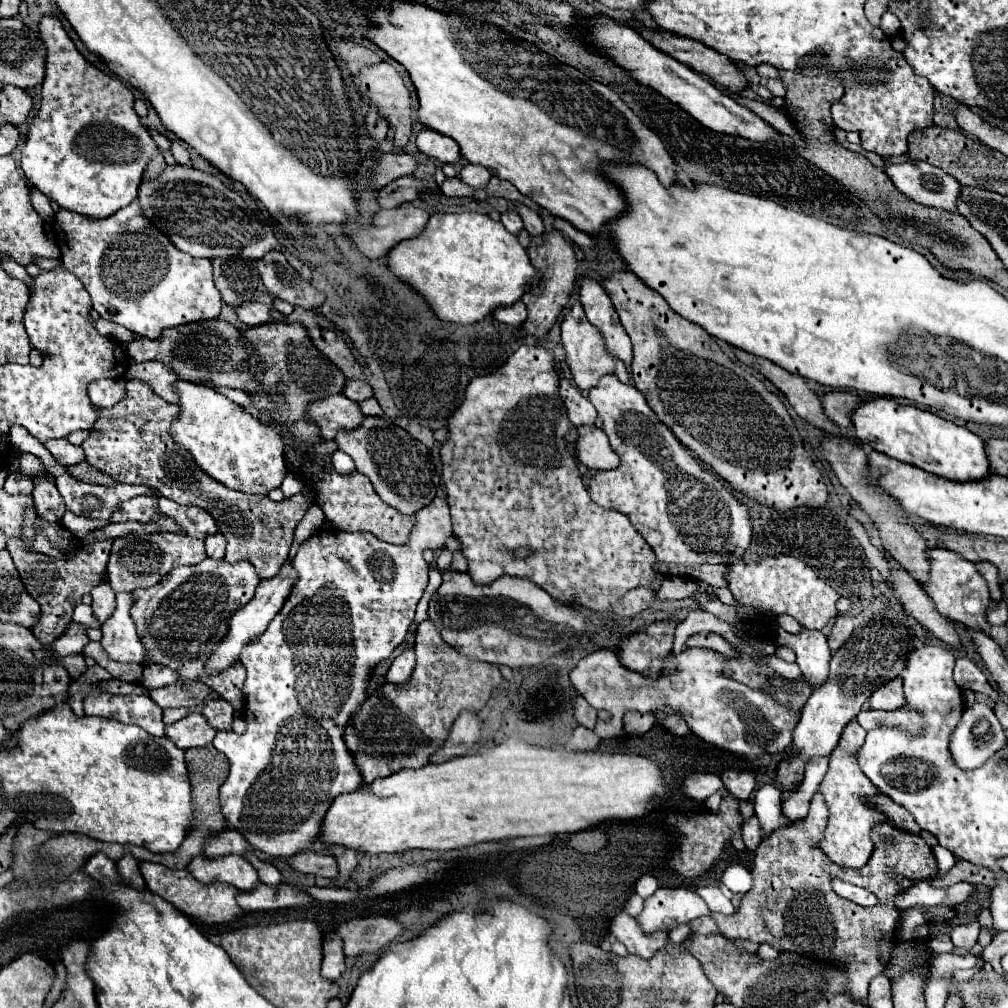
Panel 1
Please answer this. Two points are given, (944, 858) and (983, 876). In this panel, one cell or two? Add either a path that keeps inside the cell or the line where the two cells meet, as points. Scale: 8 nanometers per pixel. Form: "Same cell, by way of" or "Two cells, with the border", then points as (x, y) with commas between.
Two cells, with the border (934, 884), (935, 881), (937, 881), (937, 879), (940, 879), (942, 876), (945, 876), (954, 867), (954, 864), (956, 864), (958, 860)

